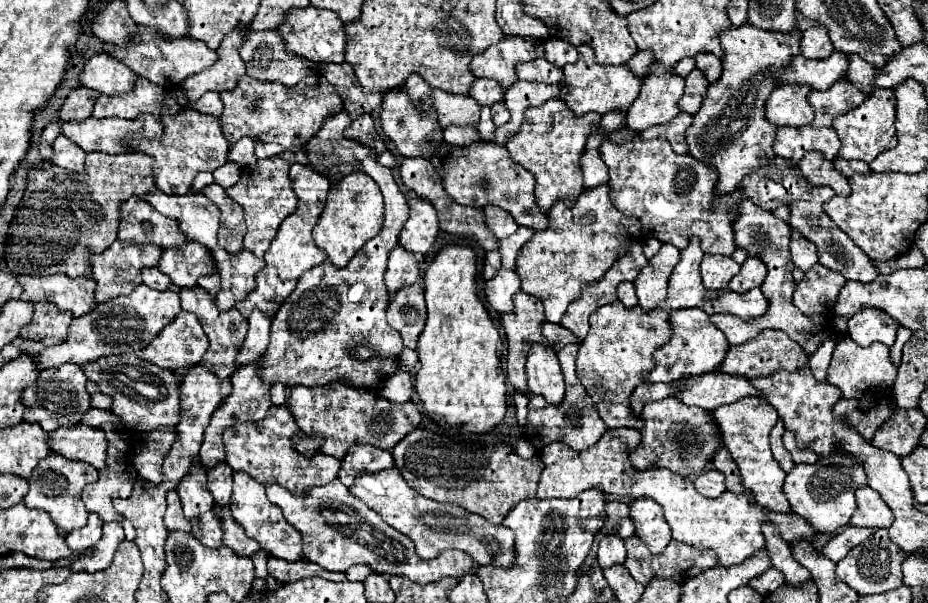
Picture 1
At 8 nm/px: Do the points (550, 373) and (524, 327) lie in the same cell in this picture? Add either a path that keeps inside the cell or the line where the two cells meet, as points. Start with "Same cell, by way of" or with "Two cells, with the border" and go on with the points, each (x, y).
Two cells, with the border (529, 393), (526, 376), (526, 362), (530, 348), (535, 343), (541, 344), (542, 346), (549, 345)

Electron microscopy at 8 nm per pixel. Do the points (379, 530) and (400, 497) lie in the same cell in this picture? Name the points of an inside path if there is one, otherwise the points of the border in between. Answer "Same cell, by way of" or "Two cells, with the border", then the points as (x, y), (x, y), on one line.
Two cells, with the border (355, 496), (380, 514), (392, 528), (398, 529), (398, 532), (409, 536), (410, 540), (415, 544), (415, 549)

